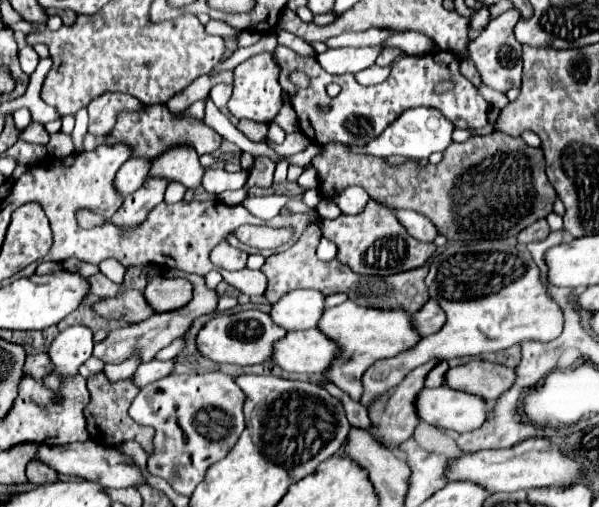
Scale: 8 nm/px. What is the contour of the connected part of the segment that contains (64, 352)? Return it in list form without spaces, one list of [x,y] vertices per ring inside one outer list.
[[[69,326],[63,330],[53,344],[49,346],[49,358],[53,364],[53,372],[43,378],[43,386],[55,394],[53,402],[61,402],[61,384],[65,378],[73,378],[79,374],[79,366],[91,358],[93,350],[93,332],[87,326]]]

